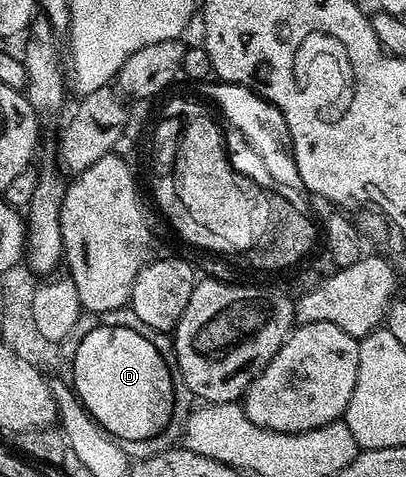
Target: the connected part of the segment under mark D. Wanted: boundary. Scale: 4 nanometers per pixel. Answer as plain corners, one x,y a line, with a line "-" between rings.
128,327
91,328
82,337
78,350
74,353
74,381
72,388
77,393
83,408
93,418
95,424
111,438
119,442
134,440
148,442
171,424
174,412
174,391
170,369
166,366
160,351
144,335
129,330

